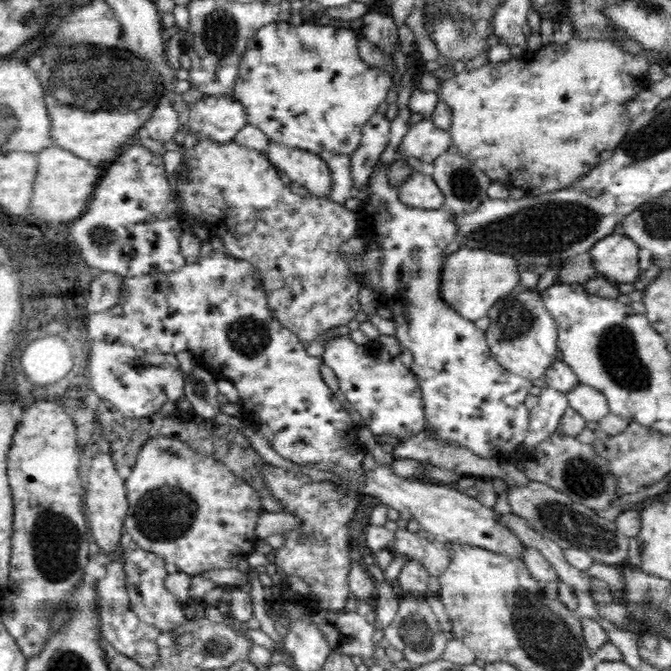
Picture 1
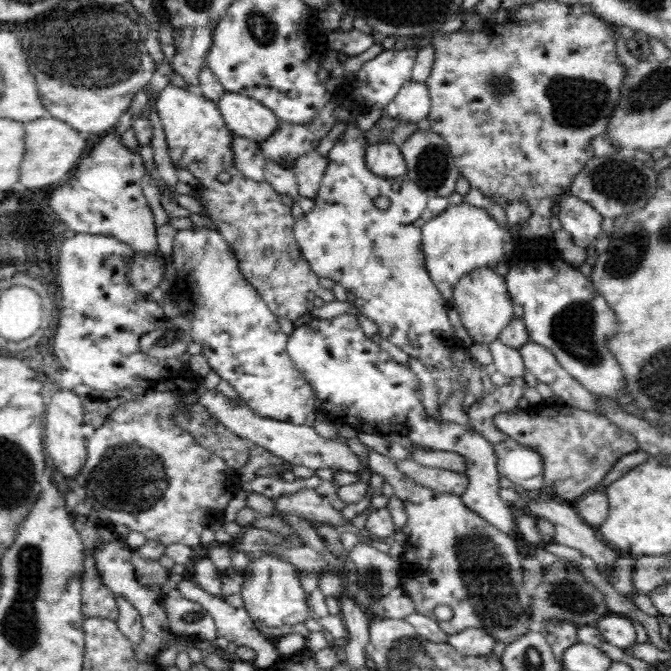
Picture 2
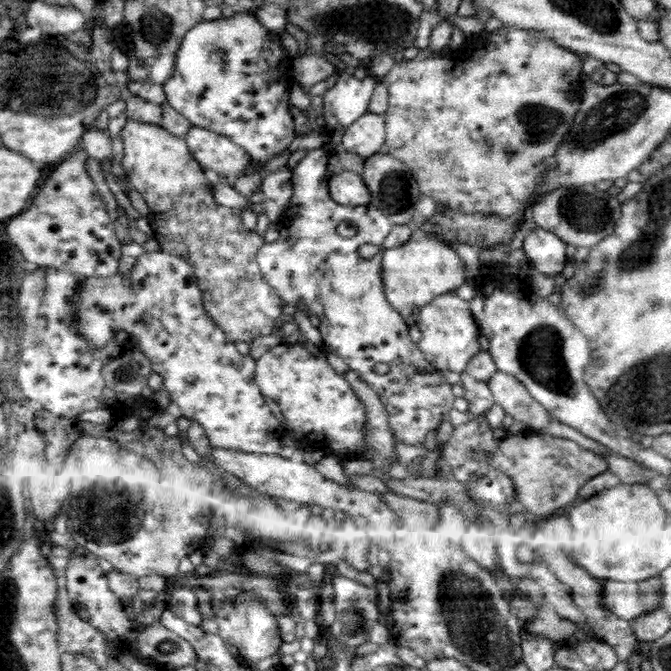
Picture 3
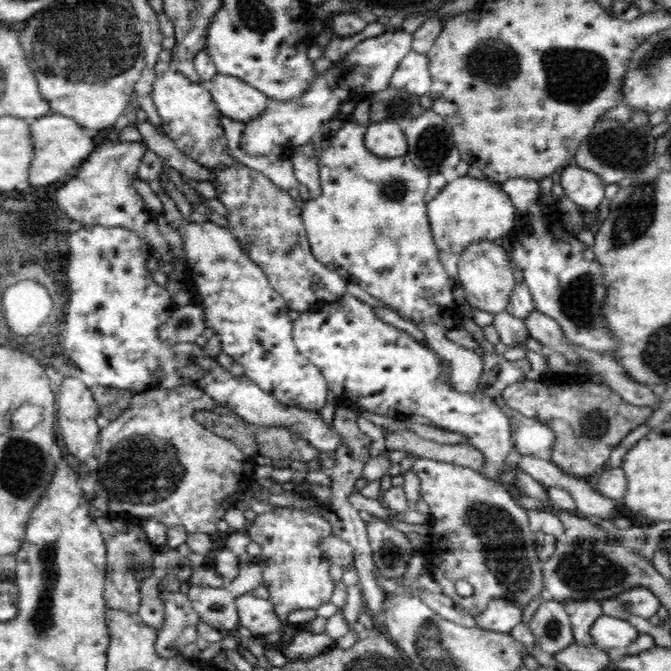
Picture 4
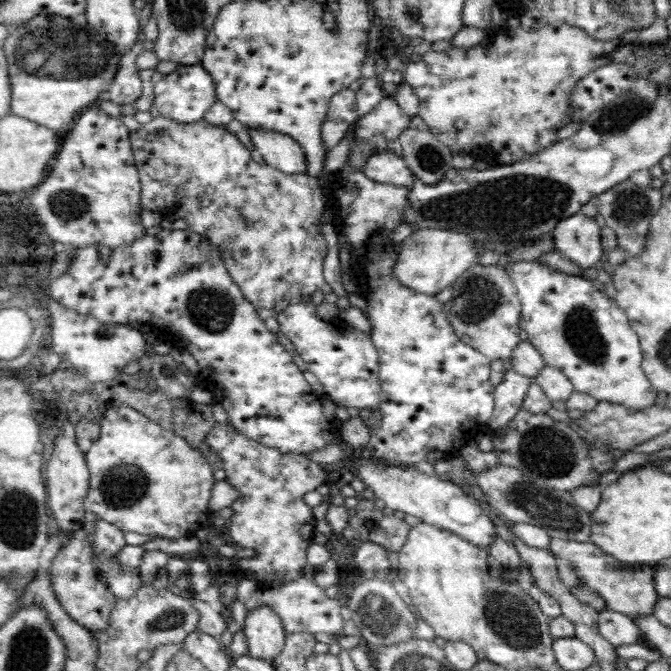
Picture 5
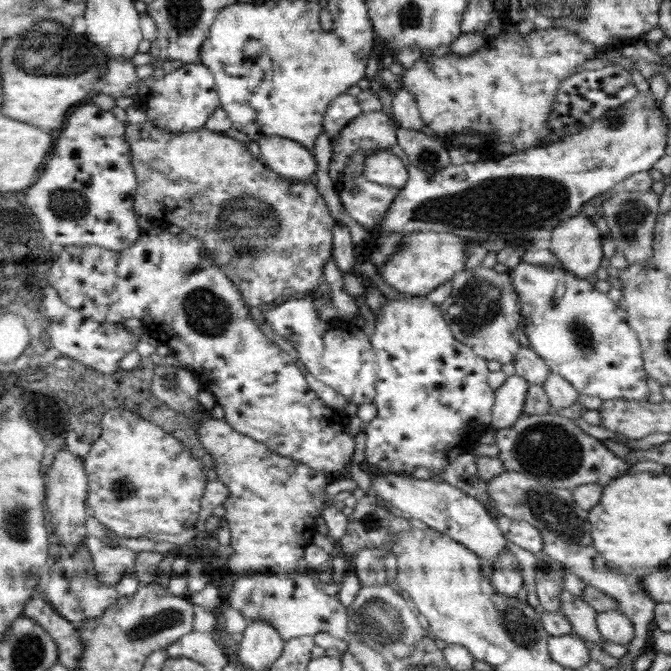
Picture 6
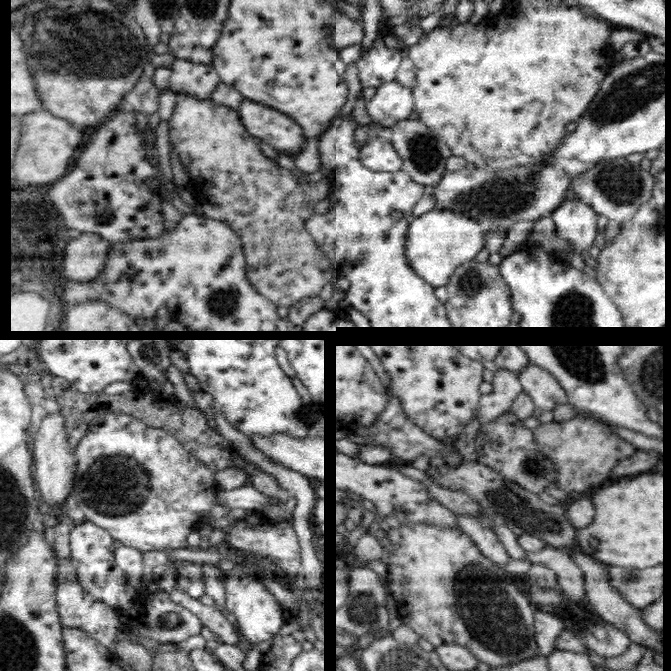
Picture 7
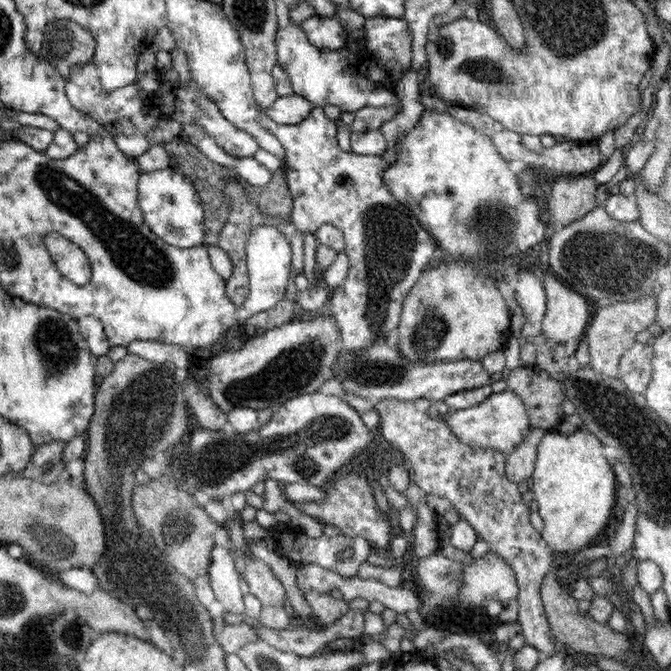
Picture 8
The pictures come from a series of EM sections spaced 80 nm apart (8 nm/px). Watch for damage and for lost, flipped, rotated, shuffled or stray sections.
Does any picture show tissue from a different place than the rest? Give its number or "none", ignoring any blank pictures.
8

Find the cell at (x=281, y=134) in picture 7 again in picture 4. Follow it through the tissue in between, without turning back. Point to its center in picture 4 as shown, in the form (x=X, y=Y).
(x=238, y=100)

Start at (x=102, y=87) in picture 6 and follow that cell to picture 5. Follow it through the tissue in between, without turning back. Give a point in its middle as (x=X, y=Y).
(x=127, y=87)

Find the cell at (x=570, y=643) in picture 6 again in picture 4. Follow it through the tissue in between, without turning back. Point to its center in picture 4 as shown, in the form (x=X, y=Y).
(x=608, y=631)

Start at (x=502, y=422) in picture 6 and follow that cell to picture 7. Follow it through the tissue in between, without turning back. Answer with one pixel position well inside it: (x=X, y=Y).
(x=505, y=385)

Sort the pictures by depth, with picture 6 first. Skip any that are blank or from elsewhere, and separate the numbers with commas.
6, 5, 1, 7, 3, 2, 4

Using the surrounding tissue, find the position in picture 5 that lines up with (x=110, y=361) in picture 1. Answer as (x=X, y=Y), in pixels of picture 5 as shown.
(x=74, y=330)

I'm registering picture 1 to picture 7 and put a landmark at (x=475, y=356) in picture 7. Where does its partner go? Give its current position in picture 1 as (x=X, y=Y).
(x=521, y=370)

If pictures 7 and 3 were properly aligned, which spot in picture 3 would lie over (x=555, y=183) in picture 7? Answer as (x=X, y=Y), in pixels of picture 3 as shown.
(x=525, y=217)

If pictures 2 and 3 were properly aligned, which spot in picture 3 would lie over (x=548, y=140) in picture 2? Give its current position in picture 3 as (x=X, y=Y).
(x=510, y=165)

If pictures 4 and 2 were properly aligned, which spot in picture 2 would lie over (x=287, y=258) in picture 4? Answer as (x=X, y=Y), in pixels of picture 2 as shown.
(x=282, y=272)

